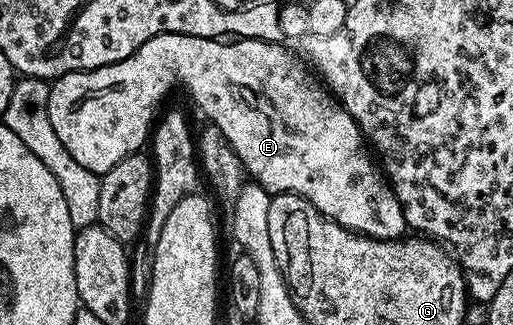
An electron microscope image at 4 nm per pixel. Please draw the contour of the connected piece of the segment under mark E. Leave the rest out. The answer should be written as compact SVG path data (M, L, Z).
M178 33L156 35L122 61L93 71L71 71L51 80L50 125L54 125L54 133L58 133L62 145L66 145L78 165L103 173L114 169L122 157L137 154L143 148L140 146L149 142L156 106L171 93L172 86L184 86L208 118L205 120L226 133L226 141L230 141L234 153L238 153L245 172L265 191L301 195L327 219L371 239L401 238L406 231L404 210L369 148L360 147L360 126L343 103L321 86L305 60L291 55L284 46L283 42L267 43L257 39L221 41Z

